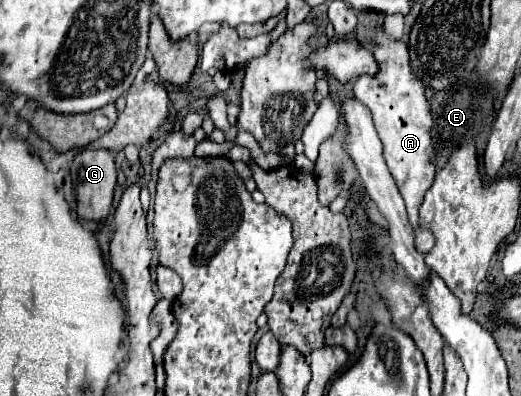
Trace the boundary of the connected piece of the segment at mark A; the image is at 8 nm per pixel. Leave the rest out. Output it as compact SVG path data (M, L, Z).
M381 27L375 31L375 41L375 59L379 63L379 73L375 77L359 77L353 85L353 97L367 105L373 113L375 129L383 143L385 163L407 207L407 217L415 233L415 247L421 253L429 253L429 249L435 243L435 237L431 231L419 227L419 205L425 189L433 183L435 177L435 149L431 143L431 105L425 97L423 81L417 79L409 67L407 45L403 41L389 39L389 35Z

